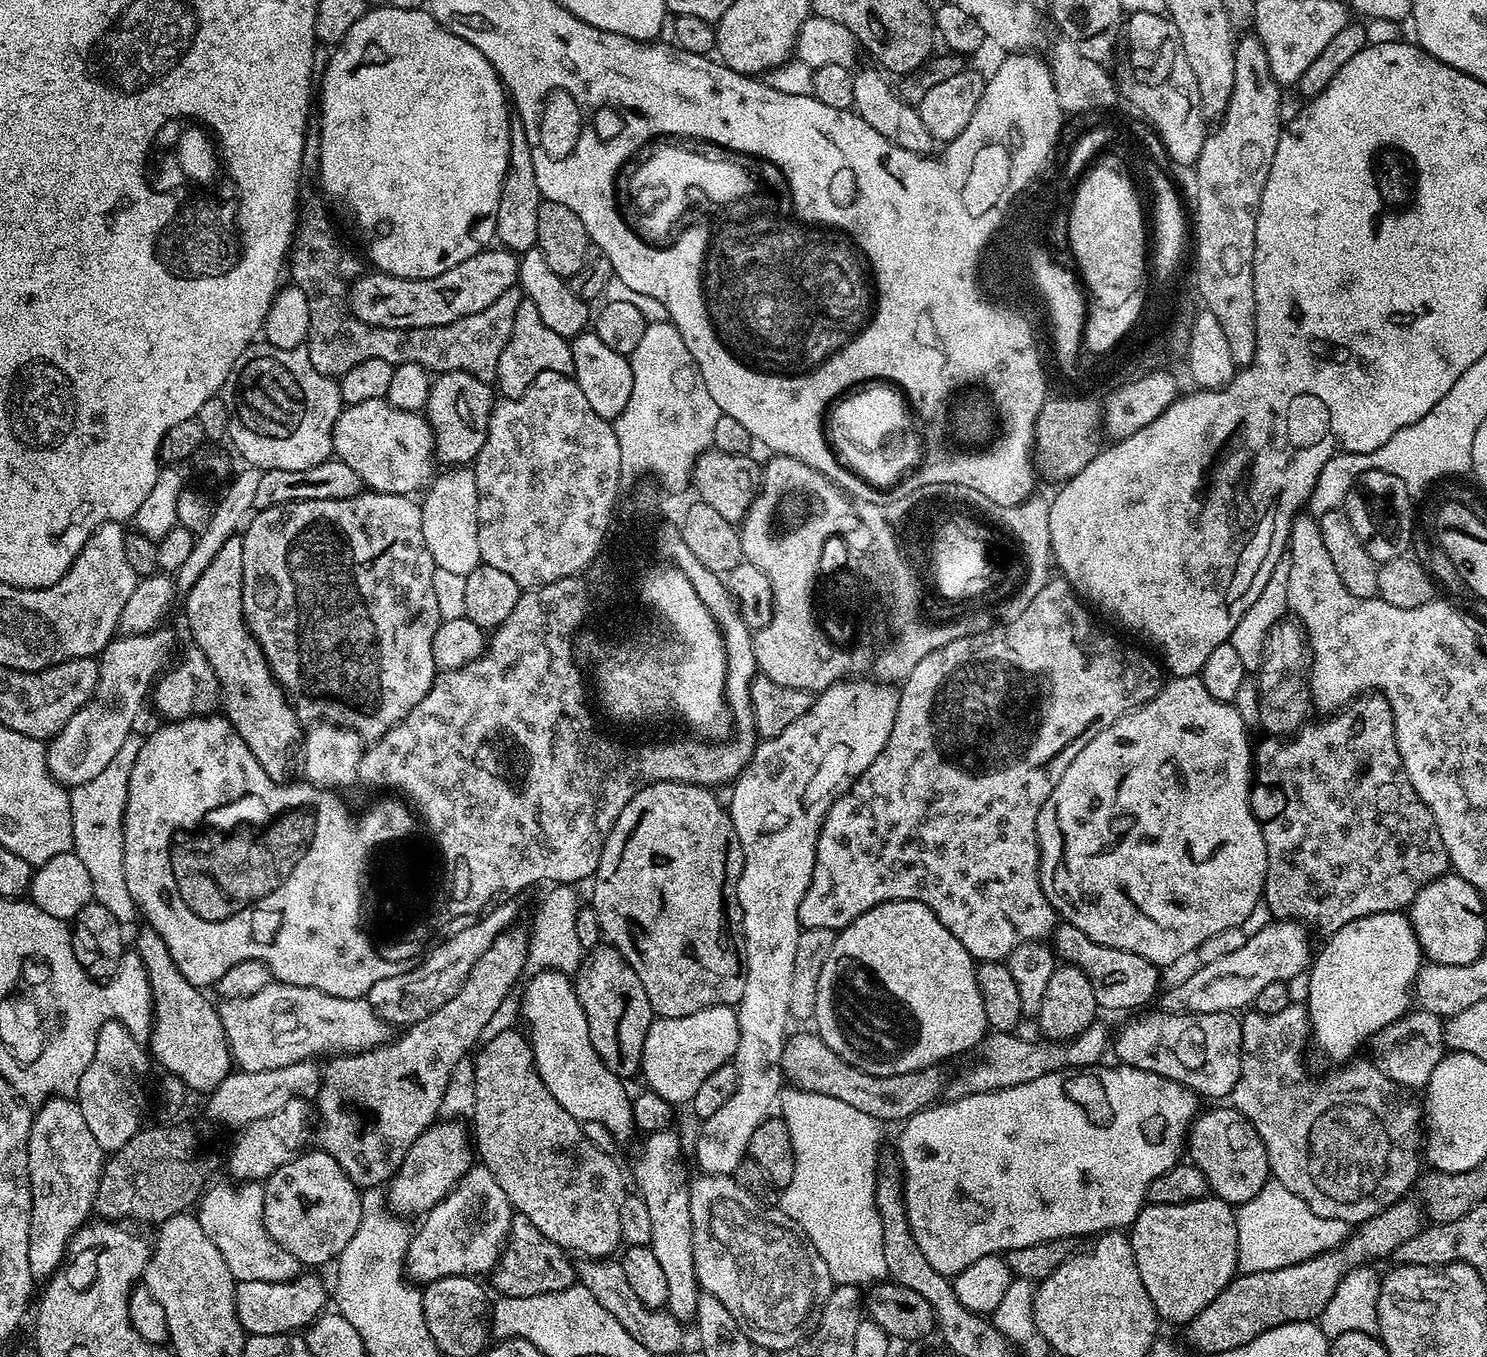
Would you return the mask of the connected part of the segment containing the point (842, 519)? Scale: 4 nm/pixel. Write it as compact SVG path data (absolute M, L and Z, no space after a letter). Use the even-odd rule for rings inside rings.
M776 454L771 459L768 465L763 465L760 491L756 493L750 510L738 528L745 561L762 570L772 587L772 617L769 624L752 637L759 675L770 678L770 682L778 682L778 686L790 686L794 690L819 694L840 680L859 677L861 672L856 667L856 660L864 655L867 666L871 668L871 675L877 678L882 671L884 659L894 650L892 644L888 644L888 640L880 640L876 648L868 648L864 654L860 648L832 648L832 640L824 641L824 632L820 632L820 628L828 628L828 620L832 620L832 616L840 620L840 612L820 612L820 600L816 600L816 592L810 588L822 540L829 539L833 534L842 534L846 536L846 542L856 545L856 548L869 550L873 547L871 532L860 520L857 505L821 472L793 456Z

